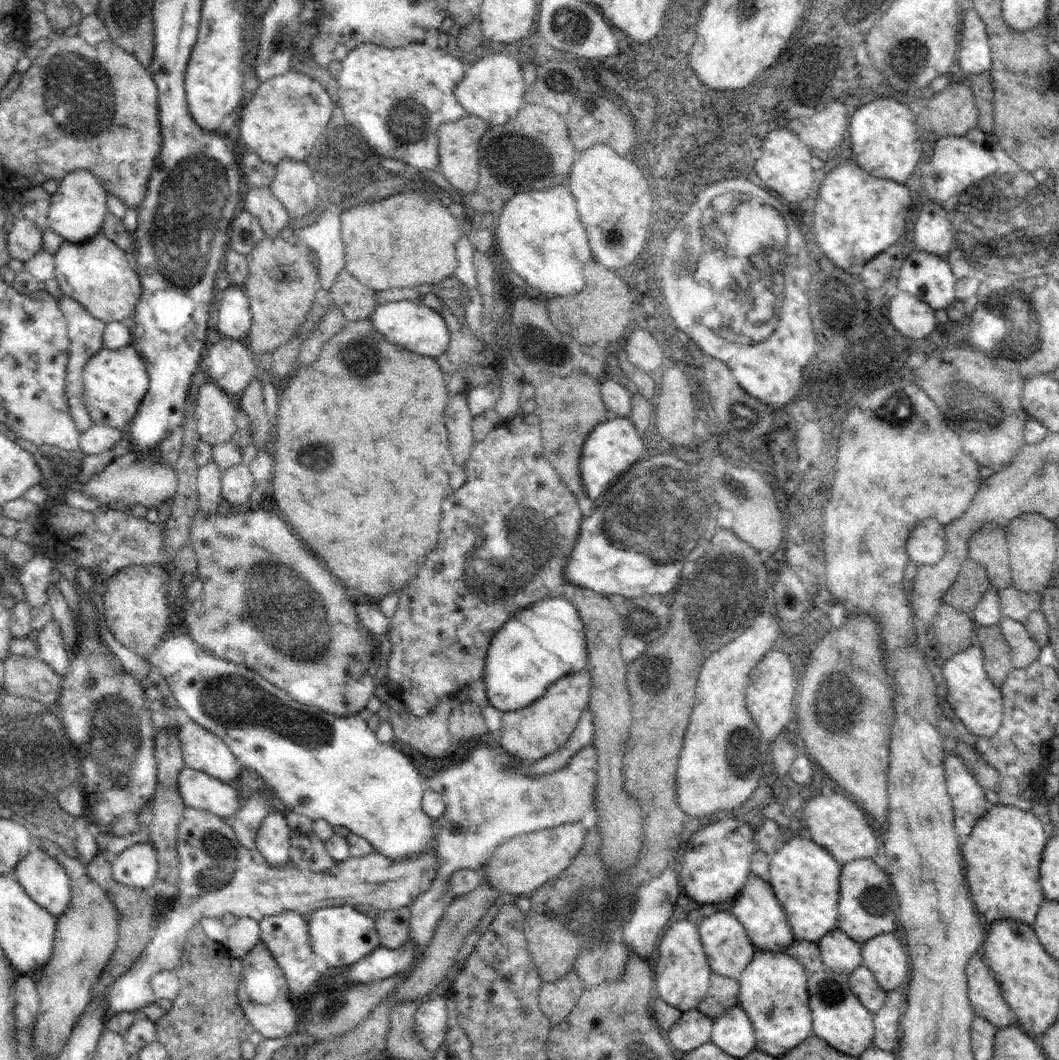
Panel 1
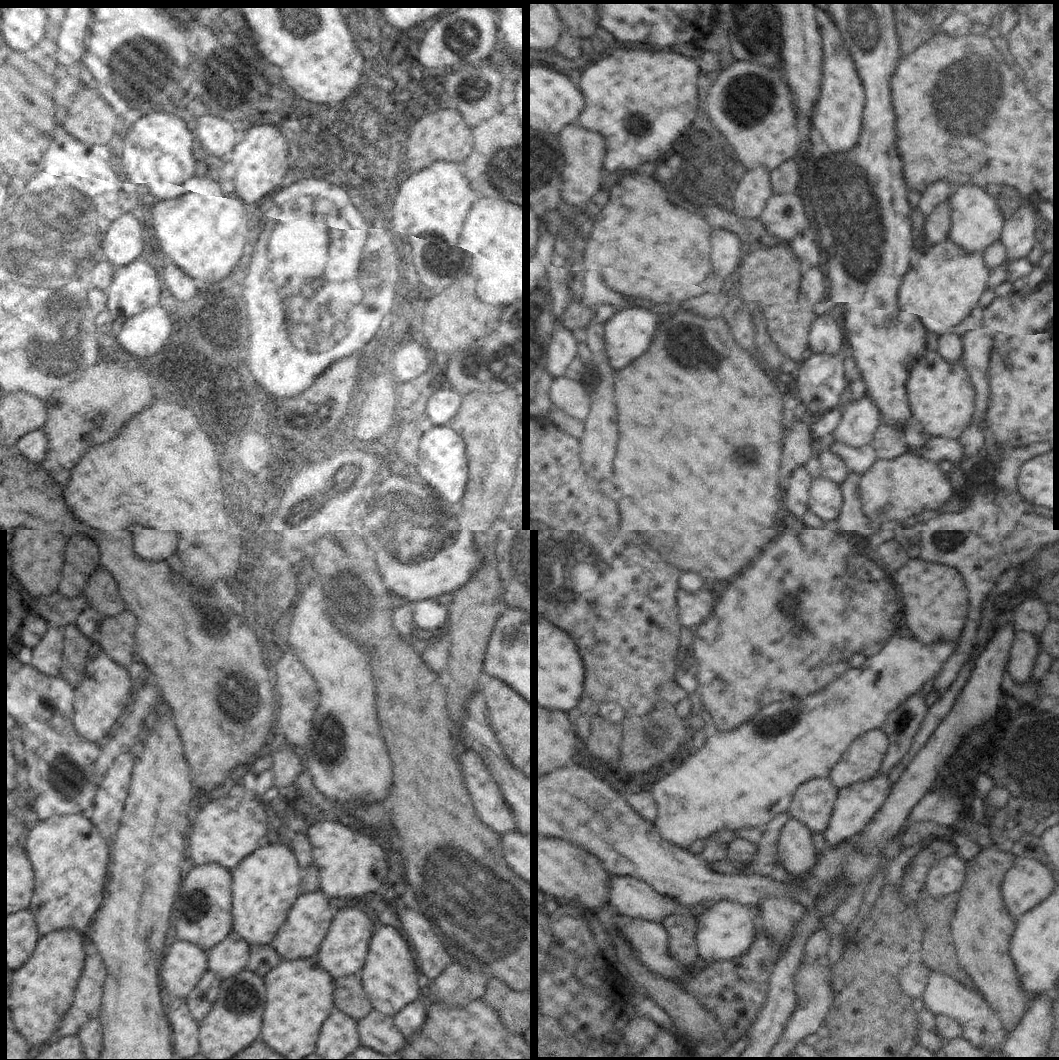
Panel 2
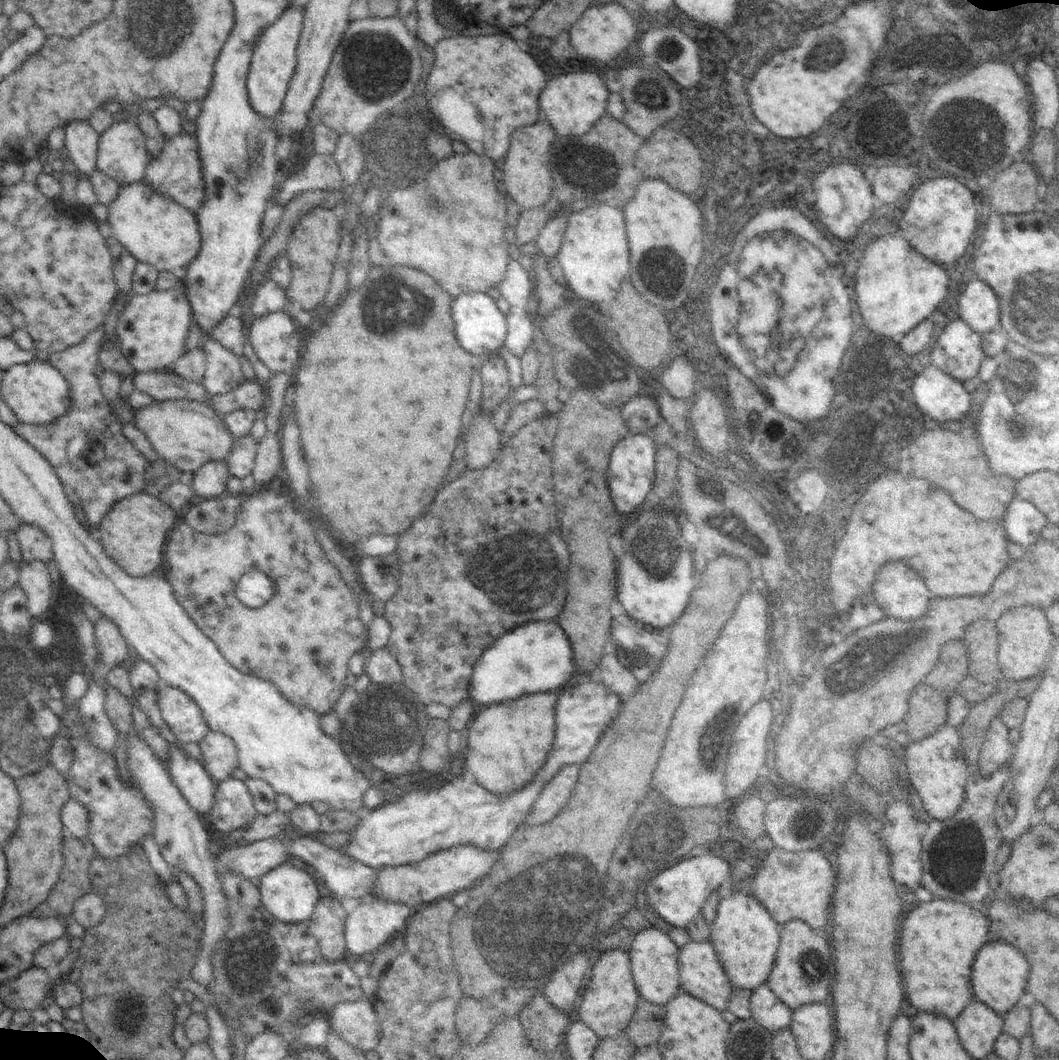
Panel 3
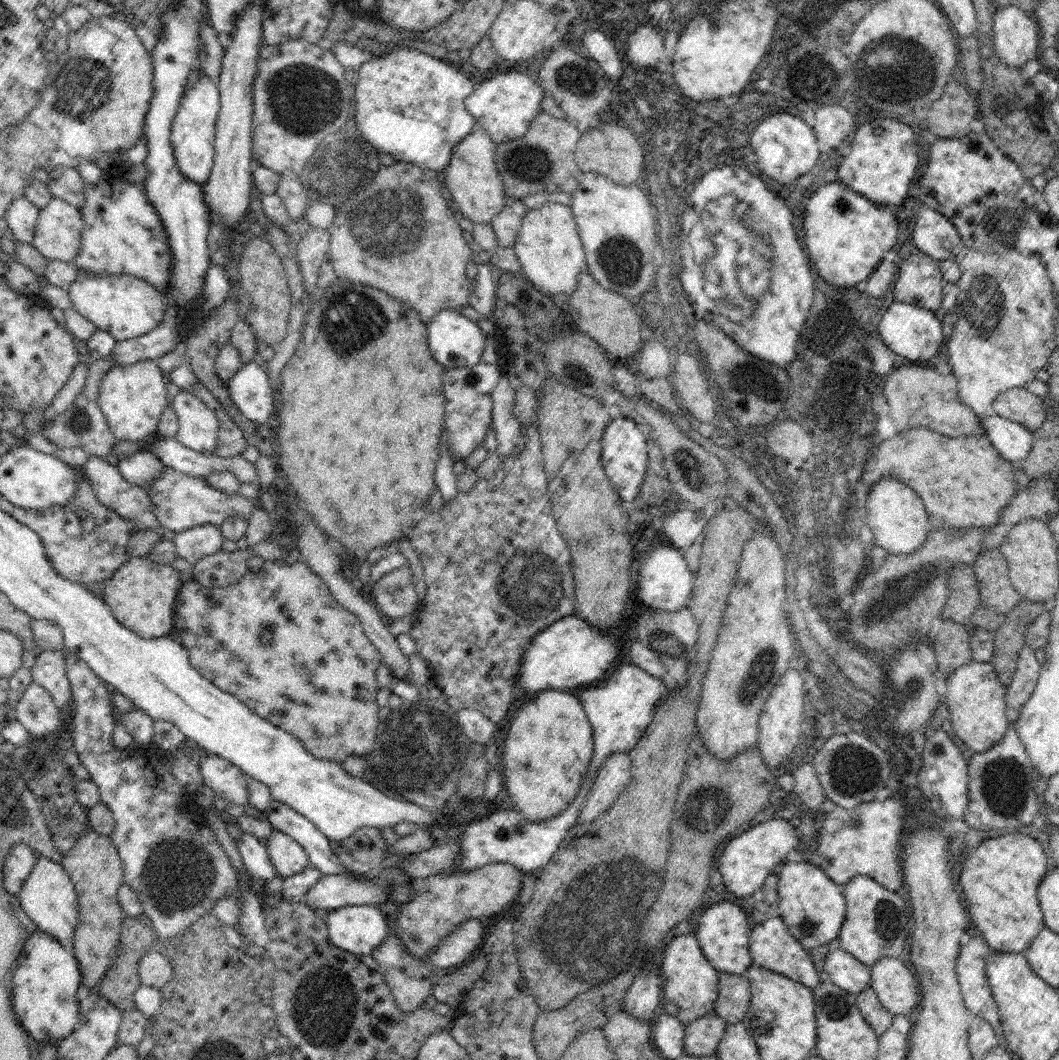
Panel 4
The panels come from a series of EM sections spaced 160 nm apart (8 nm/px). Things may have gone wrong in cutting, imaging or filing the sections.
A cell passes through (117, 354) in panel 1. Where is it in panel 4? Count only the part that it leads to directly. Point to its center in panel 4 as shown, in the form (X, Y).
(131, 398)

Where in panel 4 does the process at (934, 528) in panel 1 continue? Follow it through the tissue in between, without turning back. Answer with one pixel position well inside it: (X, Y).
(895, 515)

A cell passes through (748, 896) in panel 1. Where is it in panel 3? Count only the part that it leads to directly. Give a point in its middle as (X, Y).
(699, 975)

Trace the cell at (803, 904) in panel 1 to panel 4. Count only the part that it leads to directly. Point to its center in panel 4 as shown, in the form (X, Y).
(810, 905)

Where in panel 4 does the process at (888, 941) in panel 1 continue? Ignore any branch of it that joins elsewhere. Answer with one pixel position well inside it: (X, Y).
(895, 988)

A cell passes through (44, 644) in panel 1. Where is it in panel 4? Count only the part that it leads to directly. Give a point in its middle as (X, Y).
(49, 670)

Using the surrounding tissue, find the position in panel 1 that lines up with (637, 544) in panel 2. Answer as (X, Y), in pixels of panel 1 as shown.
(437, 546)

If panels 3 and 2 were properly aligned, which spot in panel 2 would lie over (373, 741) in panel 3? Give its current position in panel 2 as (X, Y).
(664, 762)

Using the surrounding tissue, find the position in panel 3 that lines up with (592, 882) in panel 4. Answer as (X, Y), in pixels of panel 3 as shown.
(532, 888)

